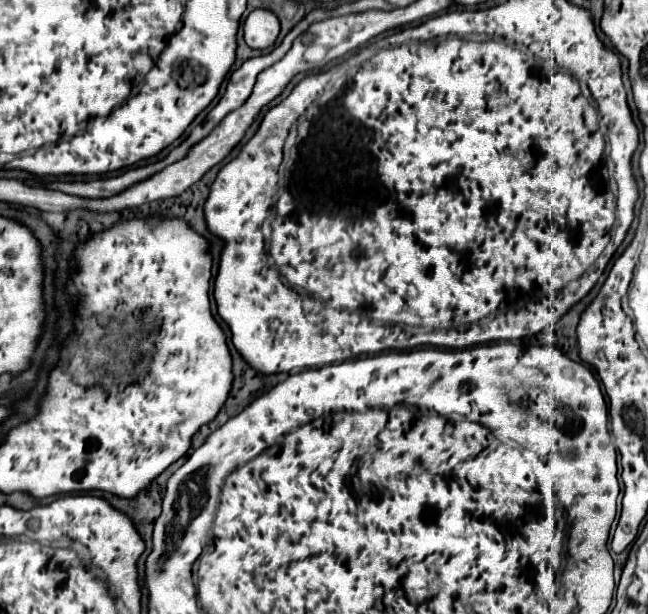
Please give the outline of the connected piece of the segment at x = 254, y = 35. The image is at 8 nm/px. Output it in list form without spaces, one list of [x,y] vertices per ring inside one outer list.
[[[257,8],[245,20],[245,42],[253,50],[265,50],[273,46],[279,32],[279,20],[275,18],[275,14],[271,14],[271,10]]]

